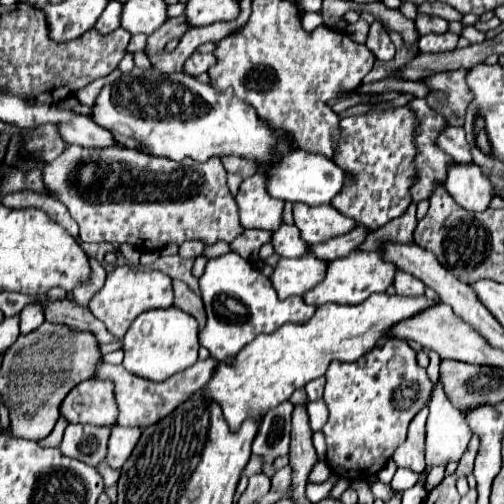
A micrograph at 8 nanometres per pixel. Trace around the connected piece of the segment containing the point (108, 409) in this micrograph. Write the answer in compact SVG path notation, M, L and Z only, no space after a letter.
M93 378L77 384L61 404L61 414L69 422L91 426L115 426L117 402L113 394L113 382L109 378Z

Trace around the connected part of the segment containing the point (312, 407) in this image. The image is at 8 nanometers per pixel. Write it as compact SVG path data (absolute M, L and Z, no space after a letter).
M315 400L307 404L307 412L309 412L309 422L311 422L311 430L317 432L323 428L325 420L327 420L327 406L323 400Z

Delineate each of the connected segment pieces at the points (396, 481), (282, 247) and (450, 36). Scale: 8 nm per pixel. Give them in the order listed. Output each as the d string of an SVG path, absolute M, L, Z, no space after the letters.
M397 468L395 476L393 476L393 480L391 480L391 488L403 492L403 490L413 488L413 486L417 484L417 480L419 480L419 476L417 476L415 472L411 472L411 470L407 470L407 468Z
M283 224L273 232L271 244L275 248L275 254L283 258L299 258L307 254L307 244L299 238L299 230L289 224Z
M453 32L427 34L427 36L419 38L417 46L419 46L419 52L449 52L449 50L457 48L457 40L459 40L459 36L455 36Z

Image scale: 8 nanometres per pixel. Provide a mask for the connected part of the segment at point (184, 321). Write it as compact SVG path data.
M147 310L147 314L139 314L131 324L129 332L123 338L123 366L127 372L147 378L153 382L165 382L177 372L193 366L197 362L199 342L197 342L197 322L187 312L177 310Z

